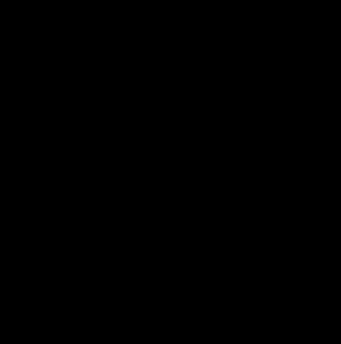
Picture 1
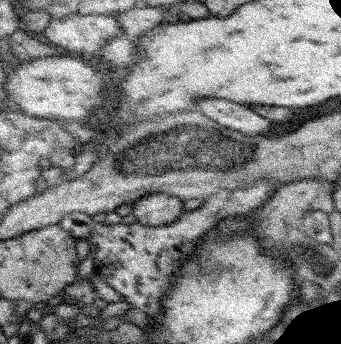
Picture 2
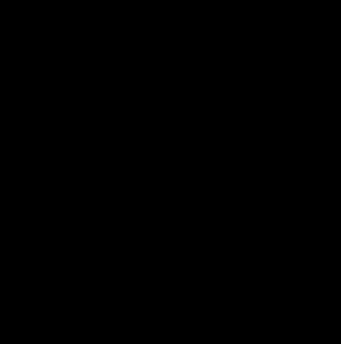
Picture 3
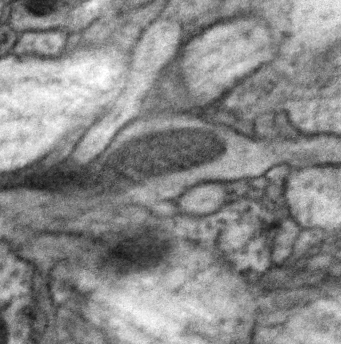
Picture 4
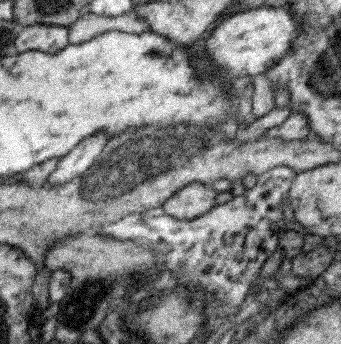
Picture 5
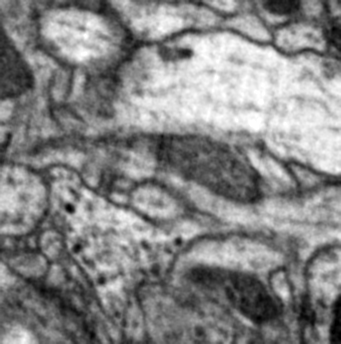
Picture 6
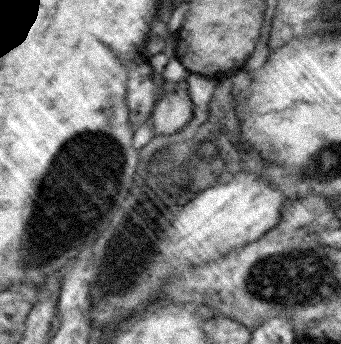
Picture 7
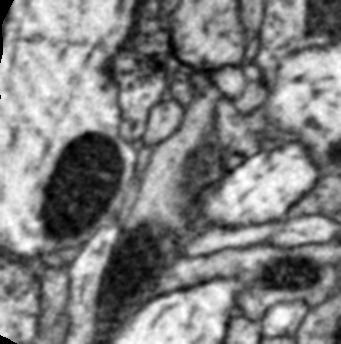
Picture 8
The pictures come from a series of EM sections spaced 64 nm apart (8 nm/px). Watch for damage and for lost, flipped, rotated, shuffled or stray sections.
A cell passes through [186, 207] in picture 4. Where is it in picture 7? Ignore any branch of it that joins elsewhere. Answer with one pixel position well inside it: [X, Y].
[172, 113]

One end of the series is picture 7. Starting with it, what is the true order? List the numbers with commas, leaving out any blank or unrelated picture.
7, 8, 4, 2, 5, 6

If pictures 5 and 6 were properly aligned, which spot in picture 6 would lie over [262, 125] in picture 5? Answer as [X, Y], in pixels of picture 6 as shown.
[78, 125]

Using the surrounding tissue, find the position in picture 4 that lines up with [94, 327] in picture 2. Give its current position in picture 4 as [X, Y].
[305, 279]

